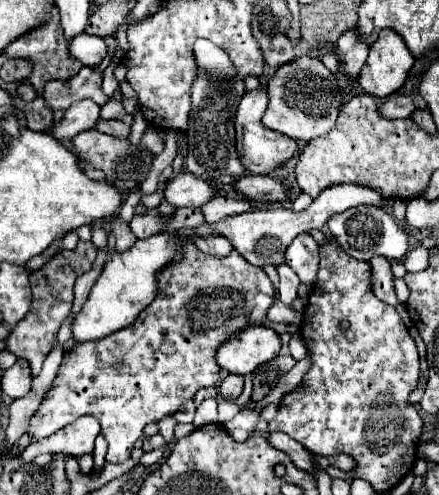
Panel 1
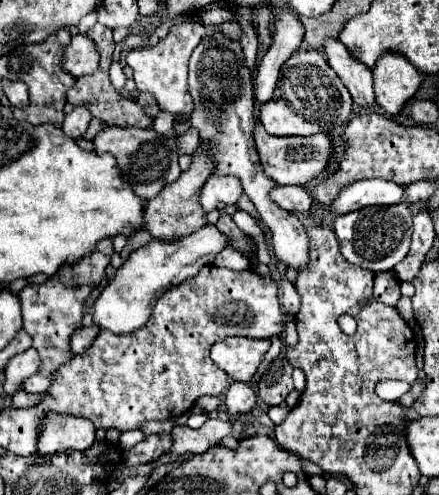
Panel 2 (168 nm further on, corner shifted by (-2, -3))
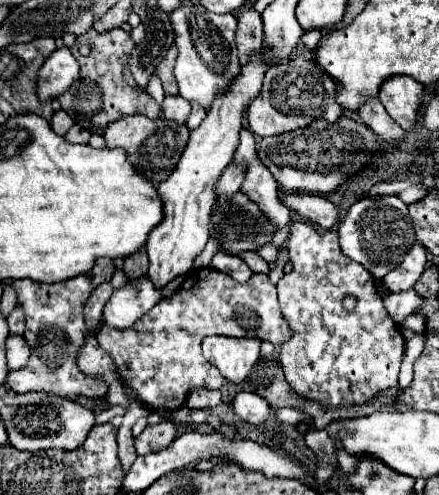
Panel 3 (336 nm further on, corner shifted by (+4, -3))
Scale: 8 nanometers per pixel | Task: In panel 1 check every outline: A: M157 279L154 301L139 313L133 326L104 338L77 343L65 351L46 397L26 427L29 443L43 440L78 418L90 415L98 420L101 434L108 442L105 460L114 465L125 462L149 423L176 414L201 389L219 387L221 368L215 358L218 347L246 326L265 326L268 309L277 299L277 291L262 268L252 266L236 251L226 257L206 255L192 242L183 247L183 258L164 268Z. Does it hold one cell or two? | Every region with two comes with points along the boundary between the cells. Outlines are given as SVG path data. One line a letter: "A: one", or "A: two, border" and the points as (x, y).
A: one

